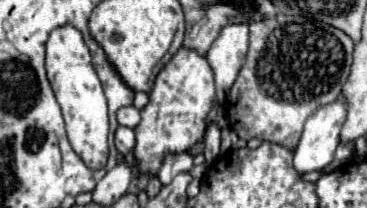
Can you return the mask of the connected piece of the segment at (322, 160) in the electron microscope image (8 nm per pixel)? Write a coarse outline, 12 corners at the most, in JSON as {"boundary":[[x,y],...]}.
{"boundary":[[344,96],[318,108],[294,150],[302,174],[326,168],[340,144]]}

